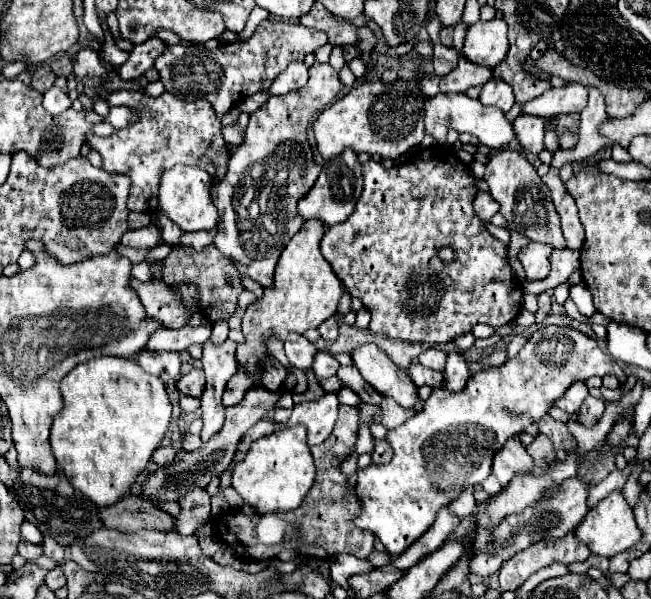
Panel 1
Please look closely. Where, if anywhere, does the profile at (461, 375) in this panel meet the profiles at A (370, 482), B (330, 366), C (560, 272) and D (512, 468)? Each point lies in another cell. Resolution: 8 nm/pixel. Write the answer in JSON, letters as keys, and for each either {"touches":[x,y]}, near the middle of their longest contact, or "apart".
{"A":{"touches":[458,391]},"B":"apart","C":"apart","D":"apart"}

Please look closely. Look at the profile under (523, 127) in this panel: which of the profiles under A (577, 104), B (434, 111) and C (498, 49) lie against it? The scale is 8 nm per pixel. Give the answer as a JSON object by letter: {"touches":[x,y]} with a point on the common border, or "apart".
{"A":{"touches":[534,115]},"B":{"touches":[514,131]},"C":"apart"}

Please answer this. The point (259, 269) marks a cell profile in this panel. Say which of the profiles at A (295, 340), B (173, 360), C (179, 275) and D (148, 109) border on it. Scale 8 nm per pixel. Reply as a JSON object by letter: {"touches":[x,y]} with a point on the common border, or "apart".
{"A":"apart","B":"apart","C":{"touches":[229,258]},"D":{"touches":[227,166]}}

